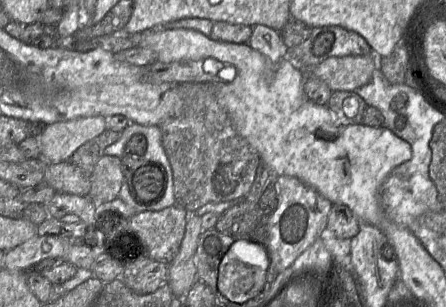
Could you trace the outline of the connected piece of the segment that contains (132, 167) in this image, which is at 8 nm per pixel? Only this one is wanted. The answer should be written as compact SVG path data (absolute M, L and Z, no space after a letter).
M143 156L121 157L124 180L134 200L142 205L151 205L162 199L168 178L161 164L149 163Z

